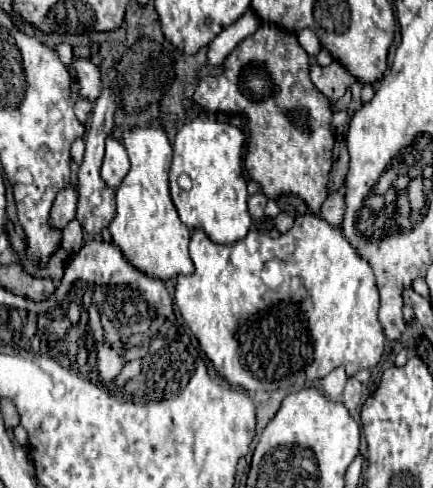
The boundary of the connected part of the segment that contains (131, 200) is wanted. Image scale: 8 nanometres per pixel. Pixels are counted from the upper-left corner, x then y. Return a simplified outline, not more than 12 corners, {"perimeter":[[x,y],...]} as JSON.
{"perimeter":[[159,126],[123,132],[113,244],[143,274],[191,274]]}

